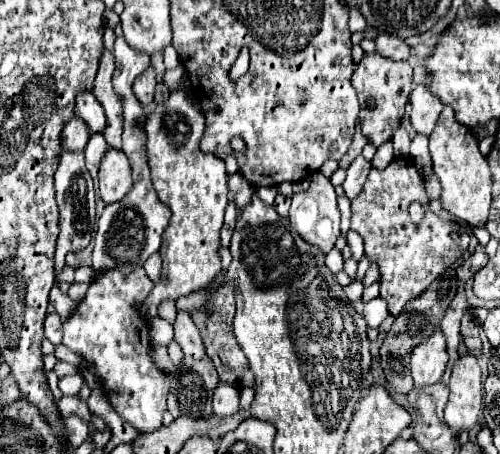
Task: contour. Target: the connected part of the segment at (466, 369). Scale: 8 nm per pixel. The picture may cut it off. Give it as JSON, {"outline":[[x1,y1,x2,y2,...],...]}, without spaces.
{"outline":[[459,355,451,371,449,389,451,395,445,407,445,423,455,431,469,431,477,423,477,415,481,411,483,401,481,369,477,365,475,355]]}

